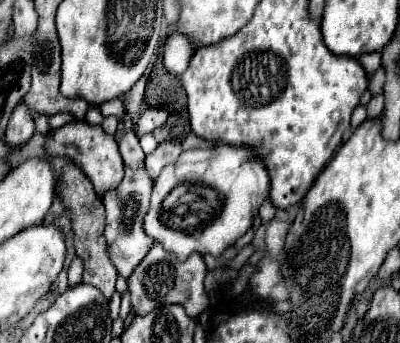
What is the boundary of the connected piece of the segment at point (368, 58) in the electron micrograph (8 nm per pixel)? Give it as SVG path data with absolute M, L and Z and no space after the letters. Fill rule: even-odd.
M364 53L358 57L358 61L366 69L366 73L374 73L380 67L380 53Z

